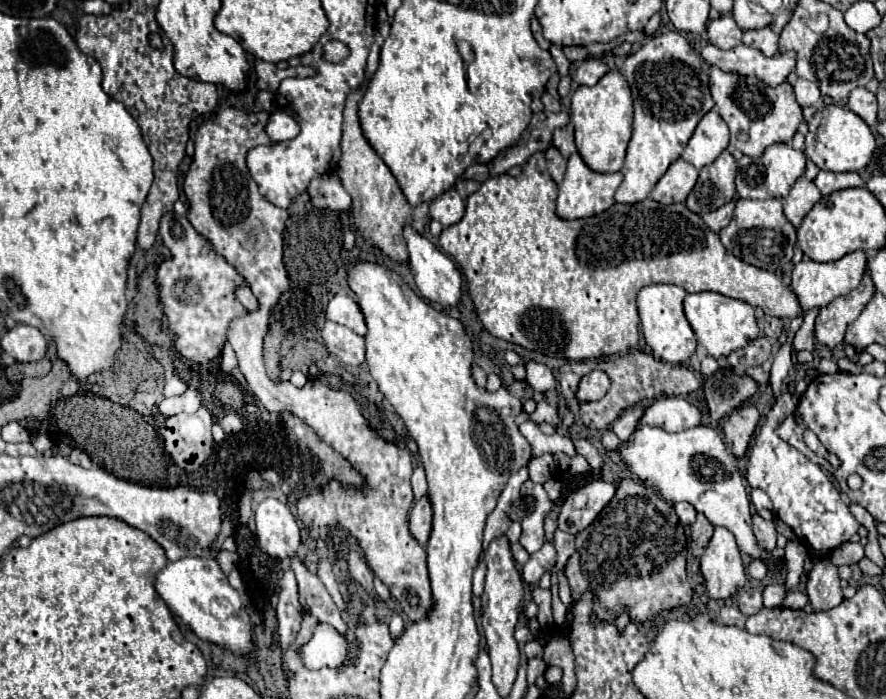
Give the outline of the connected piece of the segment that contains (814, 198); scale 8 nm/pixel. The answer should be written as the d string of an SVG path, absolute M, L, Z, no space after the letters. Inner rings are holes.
M800 177L792 185L790 195L784 199L784 215L788 217L788 221L794 227L798 227L802 223L802 219L806 217L806 213L820 201L820 197L822 197L822 193L814 185L814 181Z

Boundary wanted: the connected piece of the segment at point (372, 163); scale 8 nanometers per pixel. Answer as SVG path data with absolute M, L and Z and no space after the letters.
M376 39L372 49L370 49L370 55L368 55L368 61L366 61L366 69L364 69L364 83L354 89L348 99L346 99L346 109L344 109L344 127L342 127L342 141L340 141L340 147L342 147L342 157L338 161L338 175L342 179L342 185L346 187L346 191L350 193L352 197L352 217L348 217L348 213L342 213L342 221L348 223L352 221L354 227L358 231L362 231L362 235L376 247L382 249L382 253L390 255L392 259L396 261L406 261L408 259L408 251L406 251L406 243L404 243L404 237L402 237L402 225L410 221L410 225L416 229L416 231L424 231L424 225L428 221L428 203L420 203L418 207L412 207L402 189L398 187L394 175L390 173L388 165L378 157L378 153L372 149L372 145L366 141L364 133L362 133L362 127L360 127L360 121L358 121L358 103L366 91L366 85L372 77L372 73L378 69L378 61L380 61L380 47L382 47L384 39Z

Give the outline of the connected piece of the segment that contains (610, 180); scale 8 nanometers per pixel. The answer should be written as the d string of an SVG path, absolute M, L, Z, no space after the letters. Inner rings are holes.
M572 153L568 159L564 181L558 191L556 215L562 219L582 219L582 217L598 215L606 211L610 205L614 205L614 193L620 183L622 183L622 173L596 173L582 161L578 153Z

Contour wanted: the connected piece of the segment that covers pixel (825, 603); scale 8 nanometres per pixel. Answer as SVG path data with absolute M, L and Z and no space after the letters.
M822 559L816 563L812 573L808 575L806 593L810 597L810 605L816 607L816 611L828 611L842 603L840 577L832 561Z

